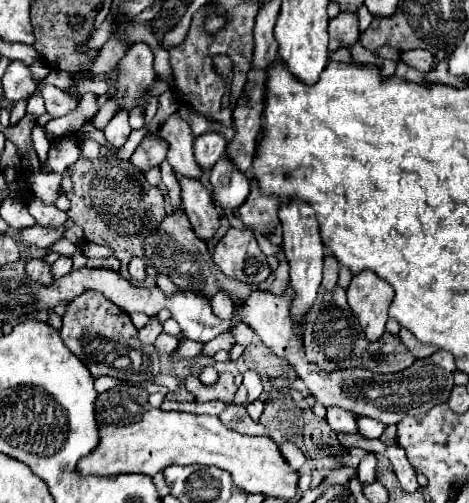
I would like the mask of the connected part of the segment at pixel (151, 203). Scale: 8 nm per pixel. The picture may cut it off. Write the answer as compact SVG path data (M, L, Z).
M116 153L112 155L100 155L96 159L84 159L80 157L76 163L72 163L68 167L70 177L72 177L72 191L68 193L70 199L70 209L68 209L68 217L78 223L84 229L84 239L88 243L96 243L96 245L108 245L114 249L114 255L120 259L122 269L120 275L126 277L126 265L130 263L132 257L142 257L142 245L144 245L144 237L142 233L150 233L152 227L160 225L162 219L166 217L164 211L164 195L158 187L152 187L146 183L142 171L136 171L136 167L132 167L130 161L120 159Z

